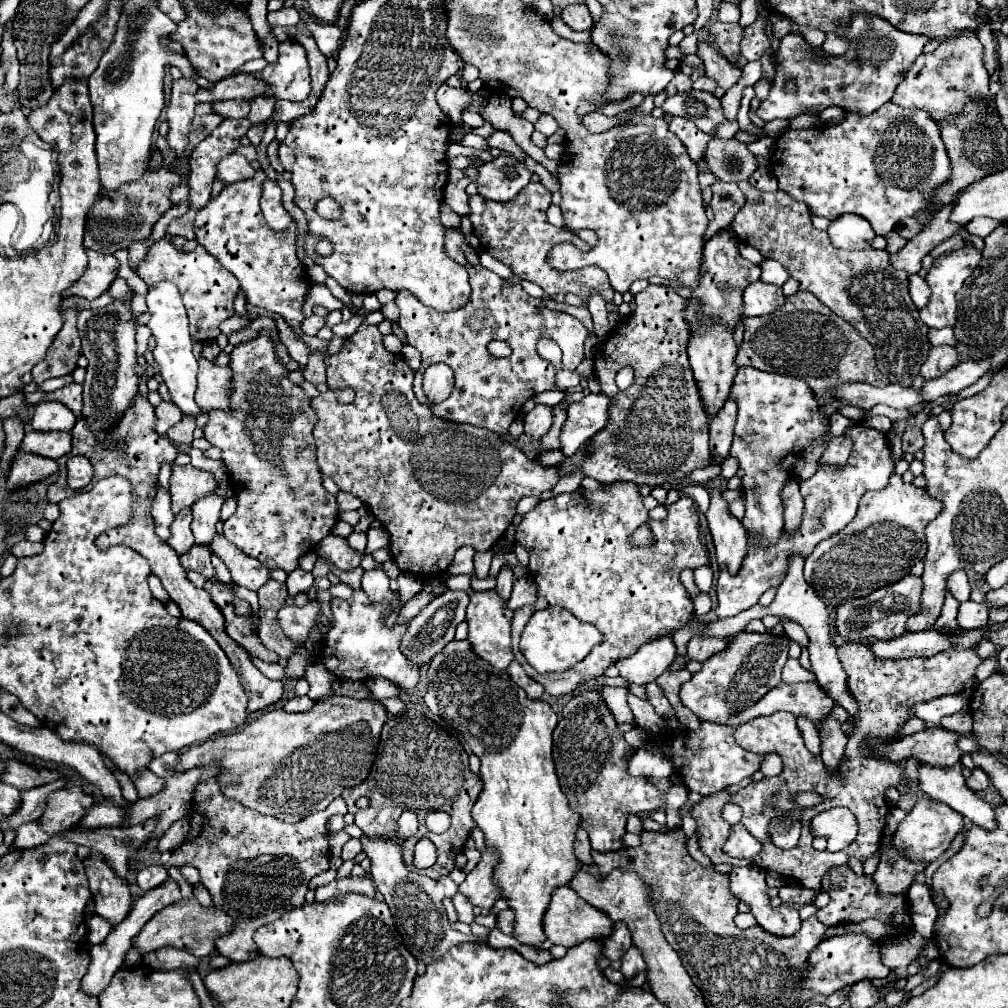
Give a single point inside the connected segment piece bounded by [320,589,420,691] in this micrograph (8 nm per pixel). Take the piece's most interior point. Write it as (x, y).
(358, 646)

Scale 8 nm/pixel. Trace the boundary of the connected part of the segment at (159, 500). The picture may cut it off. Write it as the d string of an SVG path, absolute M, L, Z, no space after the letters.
M156 485L156 495L152 501L152 517L156 523L156 535L162 541L166 541L170 537L170 523L174 515L170 513L170 493L168 489L162 489L160 485Z

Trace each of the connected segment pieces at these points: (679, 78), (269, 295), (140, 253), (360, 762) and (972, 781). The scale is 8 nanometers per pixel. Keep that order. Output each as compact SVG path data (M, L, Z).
M678 71L678 73L674 75L674 79L668 83L668 87L666 87L666 95L674 95L674 93L686 93L688 89L692 89L692 81L690 81L690 77Z
M258 169L252 179L226 185L224 191L212 199L196 215L196 241L224 265L246 291L248 303L280 313L290 327L304 321L304 301L310 293L310 279L304 275L304 265L296 257L298 227L295 221L279 232L271 230L260 213L262 183L268 175Z
M140 241L140 243L134 243L130 249L128 249L128 255L130 255L130 267L136 269L140 265L140 261L144 261L148 249L146 249L146 241Z
M326 697L306 713L286 713L284 709L274 709L246 725L244 731L208 739L182 753L176 763L176 771L218 765L216 781L228 799L234 799L262 815L272 815L284 823L296 823L310 813L326 809L344 787L354 787L366 781L376 757L376 745L384 723L386 711L378 701Z
M974 767L972 769L972 775L966 779L966 785L972 789L972 791L976 791L976 793L980 793L980 791L986 791L988 789L988 775L982 771L982 769L978 769L978 767Z

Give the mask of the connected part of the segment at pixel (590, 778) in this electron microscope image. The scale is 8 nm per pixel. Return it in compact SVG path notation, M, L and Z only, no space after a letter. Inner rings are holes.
M598 689L580 693L572 697L562 711L562 719L558 721L554 729L554 763L556 763L556 775L560 779L560 787L570 803L570 809L582 817L582 829L588 831L590 843L594 851L620 851L624 849L622 837L626 833L626 819L630 814L651 813L662 808L665 794L656 789L646 777L632 777L626 771L628 761L624 759L628 751L628 743L624 741L622 733L618 731L614 715L608 711L606 703L600 697Z

